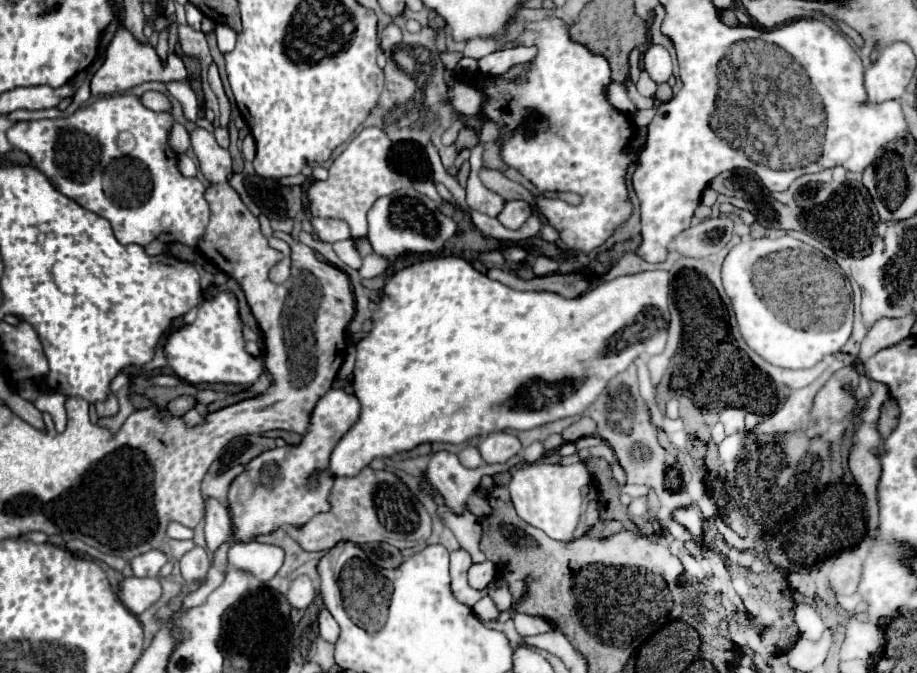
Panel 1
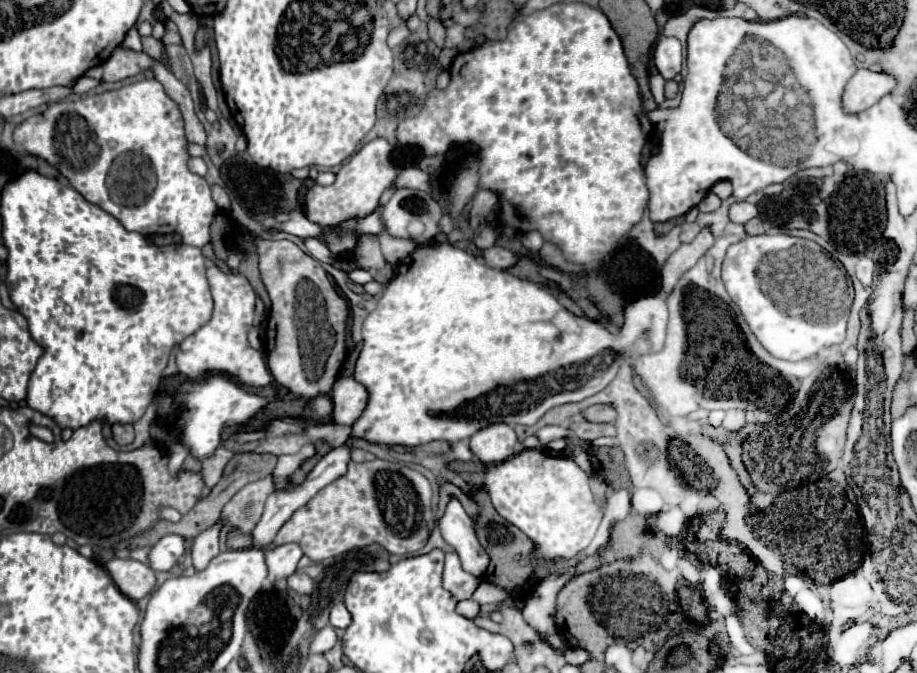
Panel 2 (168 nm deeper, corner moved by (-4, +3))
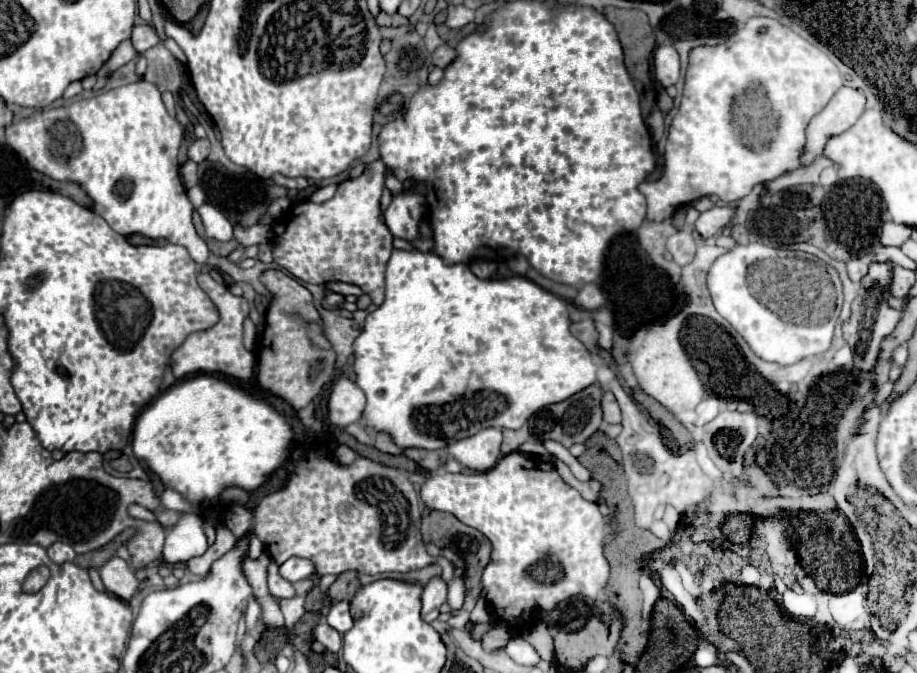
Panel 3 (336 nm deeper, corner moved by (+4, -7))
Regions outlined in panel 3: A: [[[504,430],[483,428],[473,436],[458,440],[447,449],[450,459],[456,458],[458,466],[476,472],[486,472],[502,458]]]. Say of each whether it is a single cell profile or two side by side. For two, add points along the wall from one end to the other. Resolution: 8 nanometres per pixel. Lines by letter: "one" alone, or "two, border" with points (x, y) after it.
A: one

